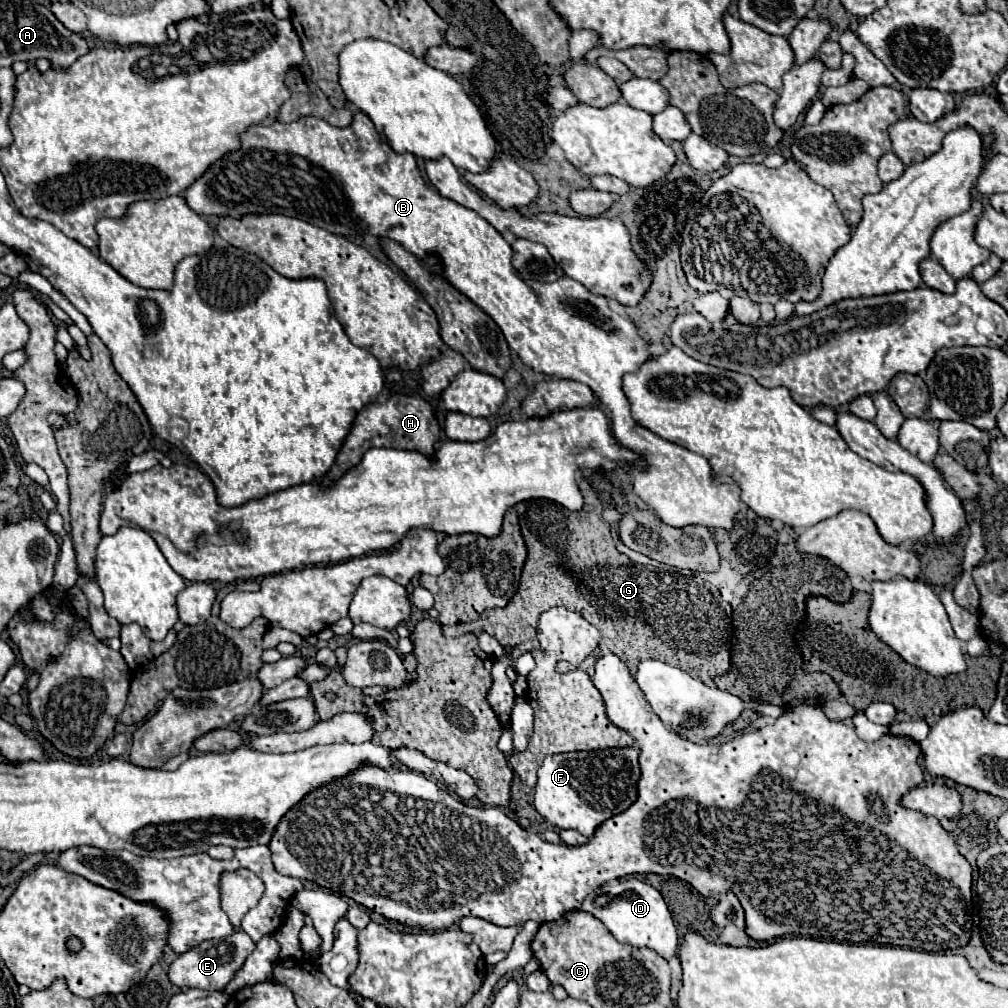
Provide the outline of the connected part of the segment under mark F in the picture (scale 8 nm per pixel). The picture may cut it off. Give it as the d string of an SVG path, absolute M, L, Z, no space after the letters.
M607 748L593 752L567 752L547 756L537 770L537 812L561 830L573 828L583 836L591 838L595 828L603 820L623 812L635 802L639 780L637 756L639 748Z

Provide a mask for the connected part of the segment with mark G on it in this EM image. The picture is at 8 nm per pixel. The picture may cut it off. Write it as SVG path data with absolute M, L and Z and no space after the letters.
M585 482L585 508L581 512L571 512L567 508L547 508L547 500L527 500L515 506L521 532L527 544L527 562L523 566L523 576L519 582L519 590L513 600L501 610L487 610L481 614L477 622L471 624L457 624L453 628L443 626L443 632L455 636L463 632L475 632L481 628L483 632L491 634L503 646L509 646L513 658L539 648L537 644L537 618L541 612L549 610L551 606L565 606L573 612L579 612L585 620L589 620L599 632L601 642L599 648L613 652L619 656L629 672L635 676L639 660L655 658L663 660L665 664L683 668L691 676L699 676L703 682L727 674L731 670L731 636L733 620L731 620L731 606L721 598L717 578L711 578L705 572L691 572L691 570L673 570L671 572L657 572L651 566L635 564L627 556L619 554L611 536L609 522L601 516L603 508L593 492L593 488Z

